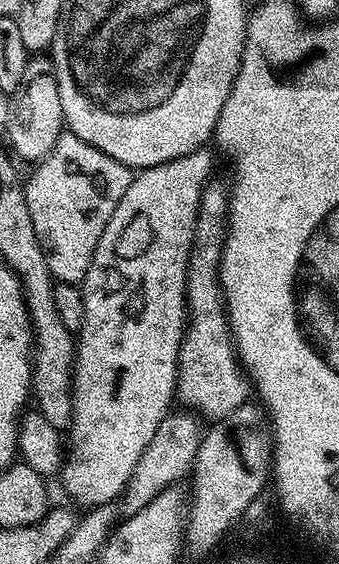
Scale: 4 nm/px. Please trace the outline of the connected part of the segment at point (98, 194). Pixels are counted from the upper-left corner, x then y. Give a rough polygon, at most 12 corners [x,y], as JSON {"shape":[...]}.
{"shape":[[68,130],[24,180],[50,275],[81,285],[131,169]]}

